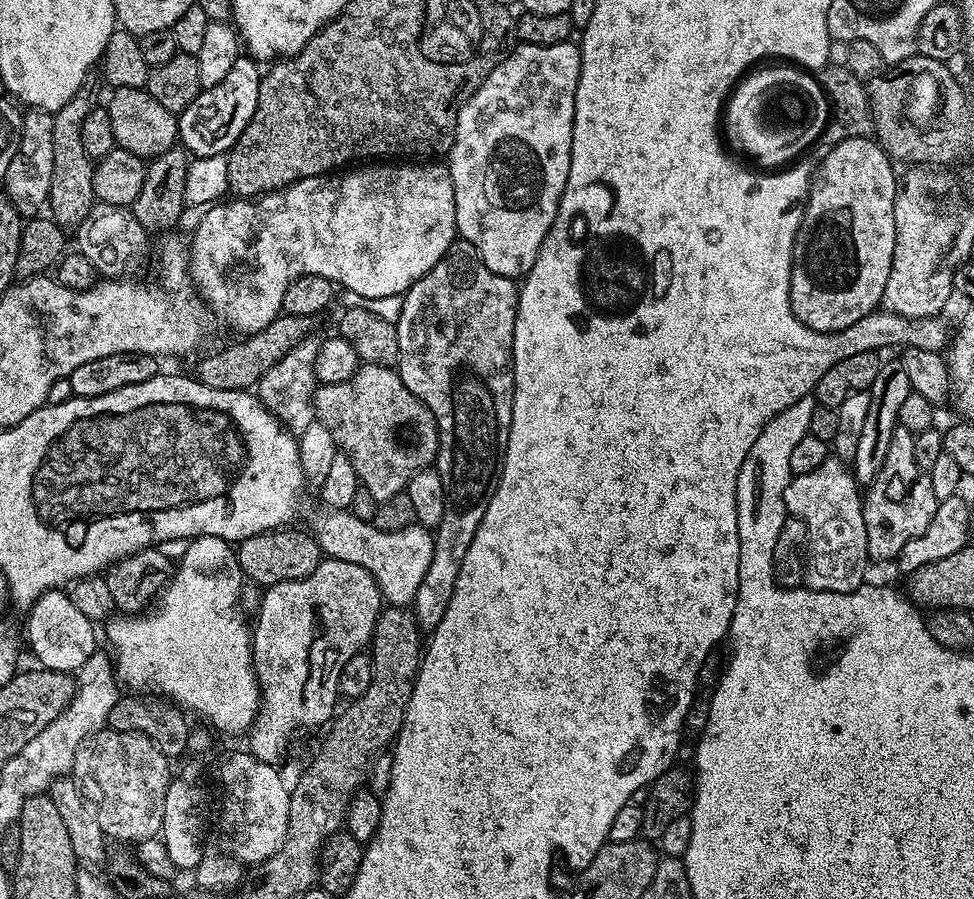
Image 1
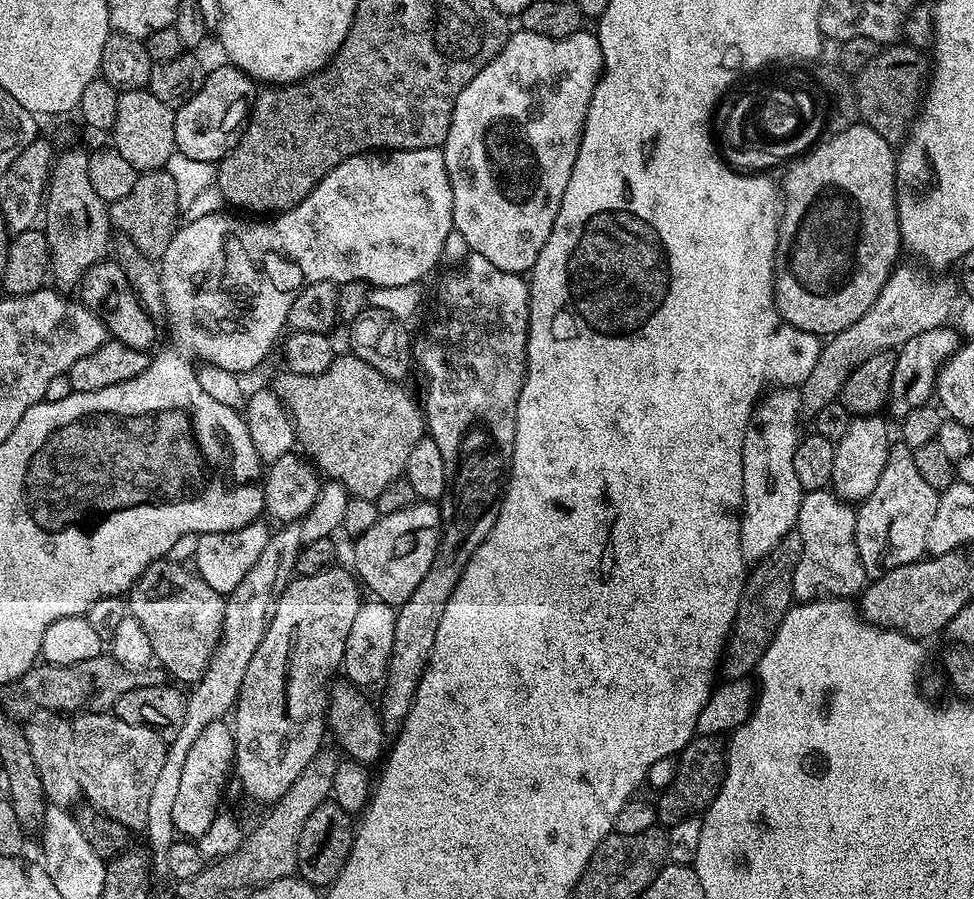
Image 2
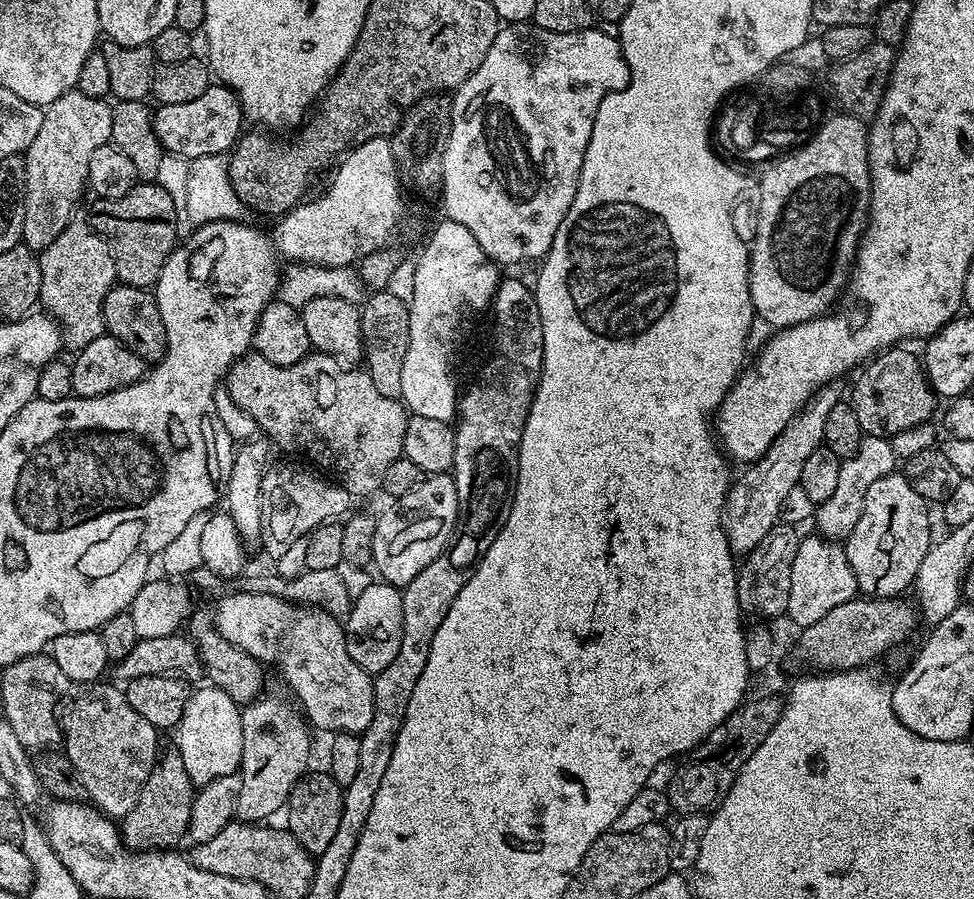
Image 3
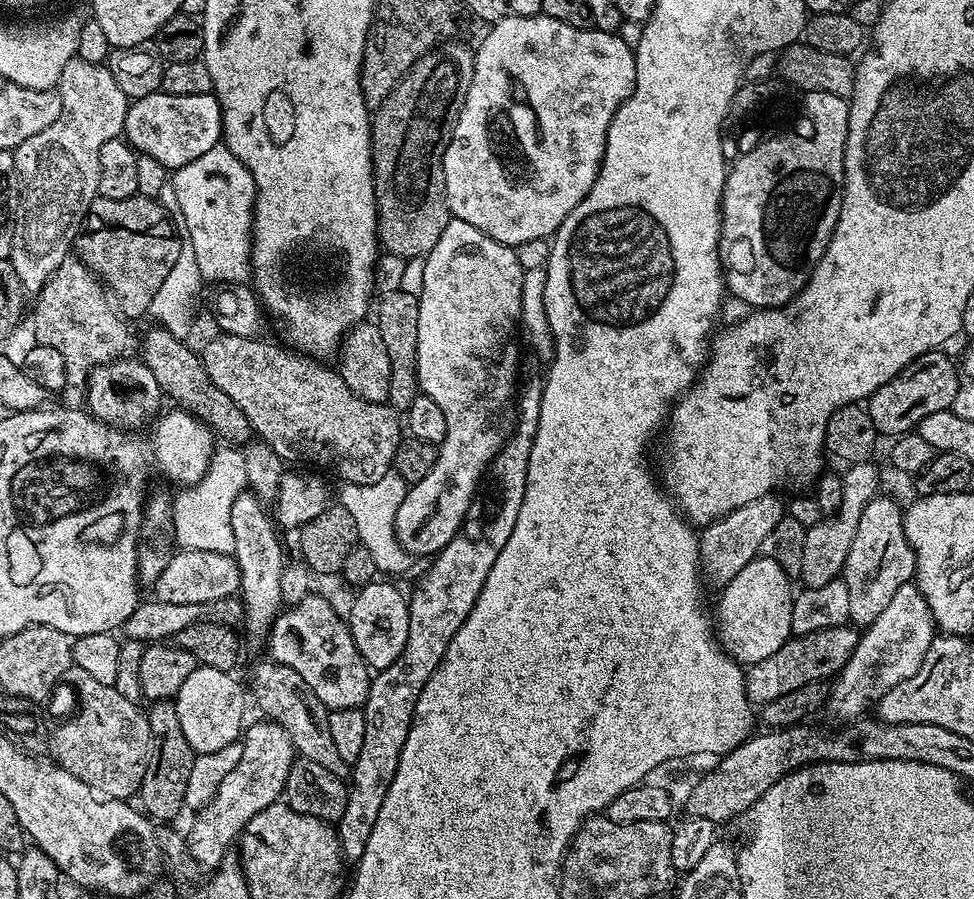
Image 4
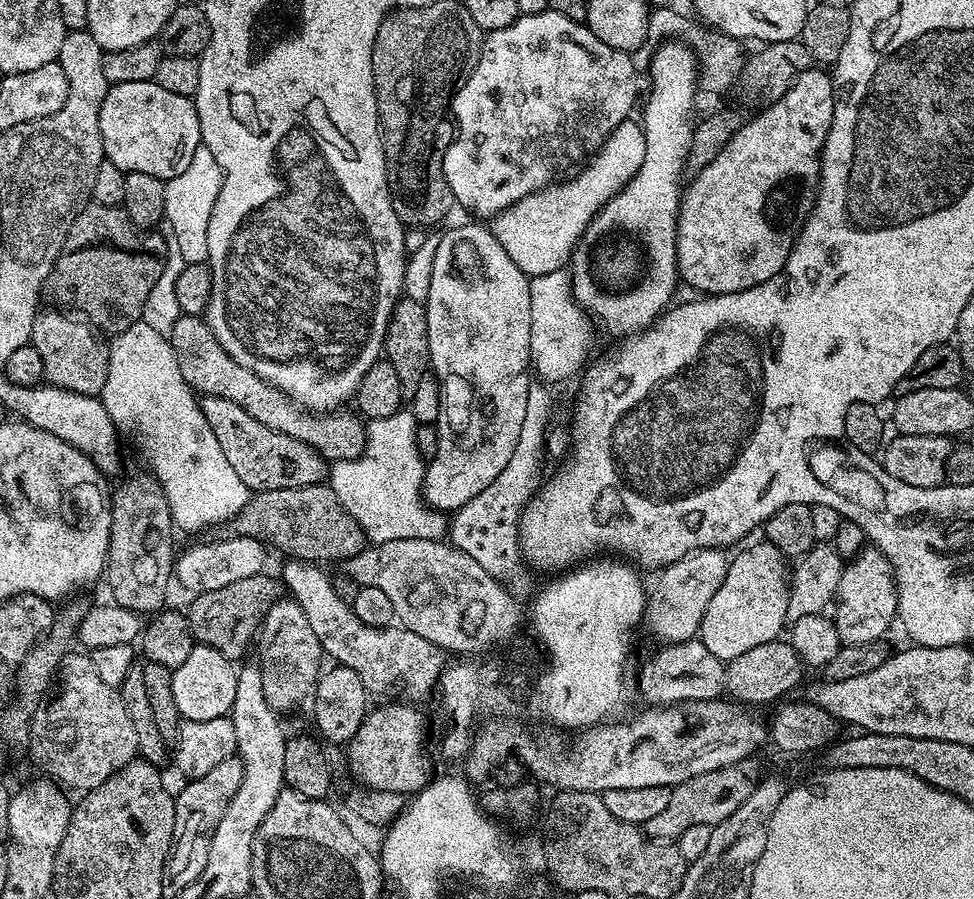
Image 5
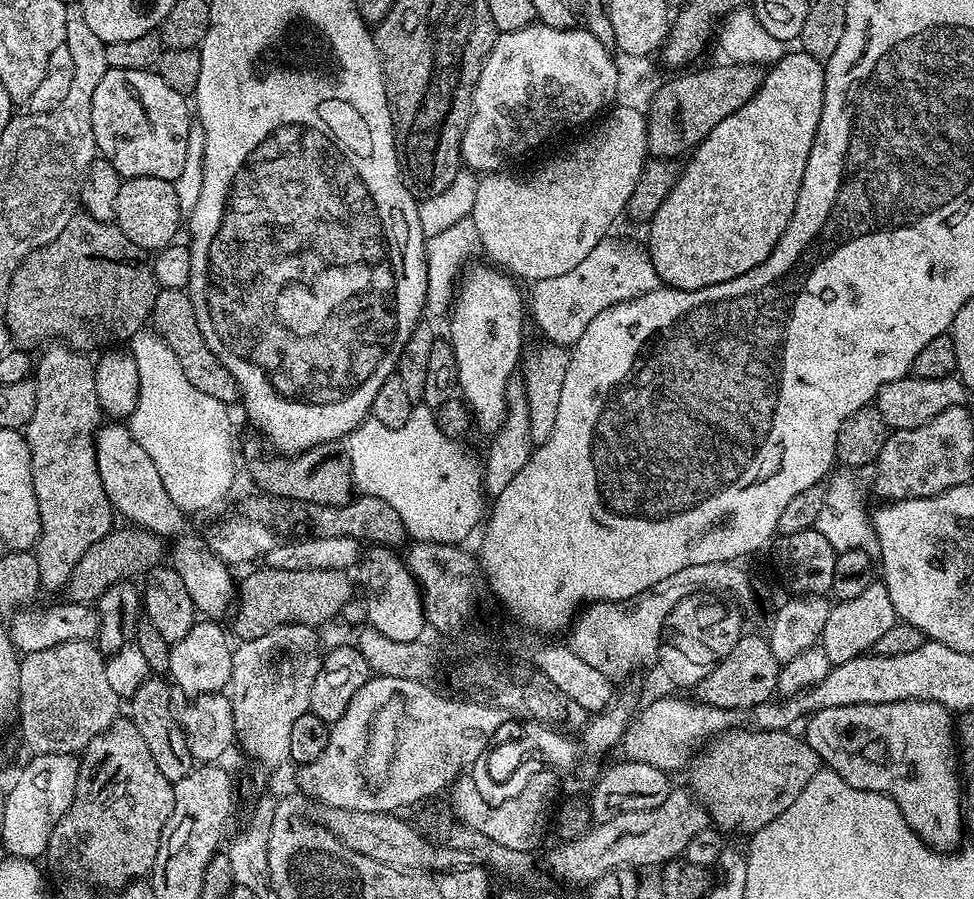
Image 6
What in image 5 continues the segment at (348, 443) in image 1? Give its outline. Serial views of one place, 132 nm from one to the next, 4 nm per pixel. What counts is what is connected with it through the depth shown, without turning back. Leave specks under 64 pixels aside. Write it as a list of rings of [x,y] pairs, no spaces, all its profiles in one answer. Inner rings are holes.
[[[181,314],[173,326],[170,339],[178,358],[178,367],[182,370],[182,378],[197,393],[238,402],[238,406],[242,406],[250,418],[258,418],[262,426],[270,426],[270,430],[298,438],[298,442],[306,442],[329,462],[358,459],[363,454],[367,442],[366,424],[359,415],[351,416],[344,412],[348,410],[336,410],[331,414],[309,414],[301,410],[293,404],[291,398],[254,374],[254,370],[248,370],[230,358],[230,354],[222,350],[222,342],[214,338],[214,330],[210,330],[207,319]]]

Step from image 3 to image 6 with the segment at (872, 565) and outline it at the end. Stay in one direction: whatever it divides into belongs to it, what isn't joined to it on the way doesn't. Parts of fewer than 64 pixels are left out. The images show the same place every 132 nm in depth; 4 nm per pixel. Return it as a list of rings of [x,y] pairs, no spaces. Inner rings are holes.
[[[873,582],[866,586],[862,594],[855,595],[849,601],[833,603],[829,607],[826,626],[818,644],[823,648],[829,665],[850,662],[850,658],[858,658],[875,649],[878,638],[882,638],[882,634],[886,634],[886,630],[890,630],[890,626],[897,622],[894,602],[890,602],[886,586],[882,582]]]

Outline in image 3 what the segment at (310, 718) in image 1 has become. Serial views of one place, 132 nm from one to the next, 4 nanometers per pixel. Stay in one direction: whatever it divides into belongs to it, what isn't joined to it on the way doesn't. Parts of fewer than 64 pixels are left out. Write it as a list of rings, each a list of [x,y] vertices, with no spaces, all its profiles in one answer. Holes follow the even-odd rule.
[[[261,695],[241,711],[242,758],[238,775],[240,793],[236,803],[236,816],[244,822],[264,822],[267,816],[283,809],[288,795],[309,771],[308,755],[312,740],[308,737],[309,725],[299,707],[287,704],[280,696]]]

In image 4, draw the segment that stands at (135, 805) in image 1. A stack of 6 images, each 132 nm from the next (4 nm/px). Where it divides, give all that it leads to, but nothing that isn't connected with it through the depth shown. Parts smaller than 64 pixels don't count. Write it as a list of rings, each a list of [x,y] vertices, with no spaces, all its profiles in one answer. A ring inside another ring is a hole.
[[[84,676],[80,684],[80,705],[52,736],[52,756],[59,767],[86,782],[90,790],[106,800],[128,800],[140,790],[152,749],[147,715],[141,705],[122,698],[115,686],[94,682]]]

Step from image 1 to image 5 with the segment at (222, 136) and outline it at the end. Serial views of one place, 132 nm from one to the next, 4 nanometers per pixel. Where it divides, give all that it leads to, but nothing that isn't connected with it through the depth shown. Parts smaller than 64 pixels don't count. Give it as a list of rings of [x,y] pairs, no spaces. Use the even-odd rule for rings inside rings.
[[[155,80],[146,82],[118,82],[111,85],[102,98],[102,110],[98,114],[98,130],[102,134],[104,158],[124,173],[137,171],[153,175],[167,182],[170,178],[178,178],[186,166],[190,166],[190,158],[194,158],[194,150],[202,146],[200,123],[195,103],[182,94],[170,94],[170,90],[162,90]]]

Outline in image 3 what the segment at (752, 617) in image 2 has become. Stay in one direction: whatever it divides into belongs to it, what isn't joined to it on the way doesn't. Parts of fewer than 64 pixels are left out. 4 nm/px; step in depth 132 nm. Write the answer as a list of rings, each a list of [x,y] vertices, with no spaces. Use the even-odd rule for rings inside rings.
[[[781,522],[754,546],[752,552],[743,557],[736,574],[735,587],[738,590],[738,602],[741,613],[753,612],[756,616],[781,616],[788,611],[790,602],[790,570],[794,566],[794,558],[798,554],[798,546],[802,539],[791,523]]]

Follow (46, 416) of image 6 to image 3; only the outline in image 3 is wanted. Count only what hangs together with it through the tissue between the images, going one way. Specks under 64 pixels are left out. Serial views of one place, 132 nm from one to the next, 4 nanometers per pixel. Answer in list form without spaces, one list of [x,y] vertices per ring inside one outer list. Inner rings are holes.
[[[73,218],[66,230],[39,253],[42,266],[40,304],[43,311],[60,325],[62,340],[72,350],[79,350],[105,335],[104,303],[106,294],[115,288],[116,256],[112,246],[91,223]]]

